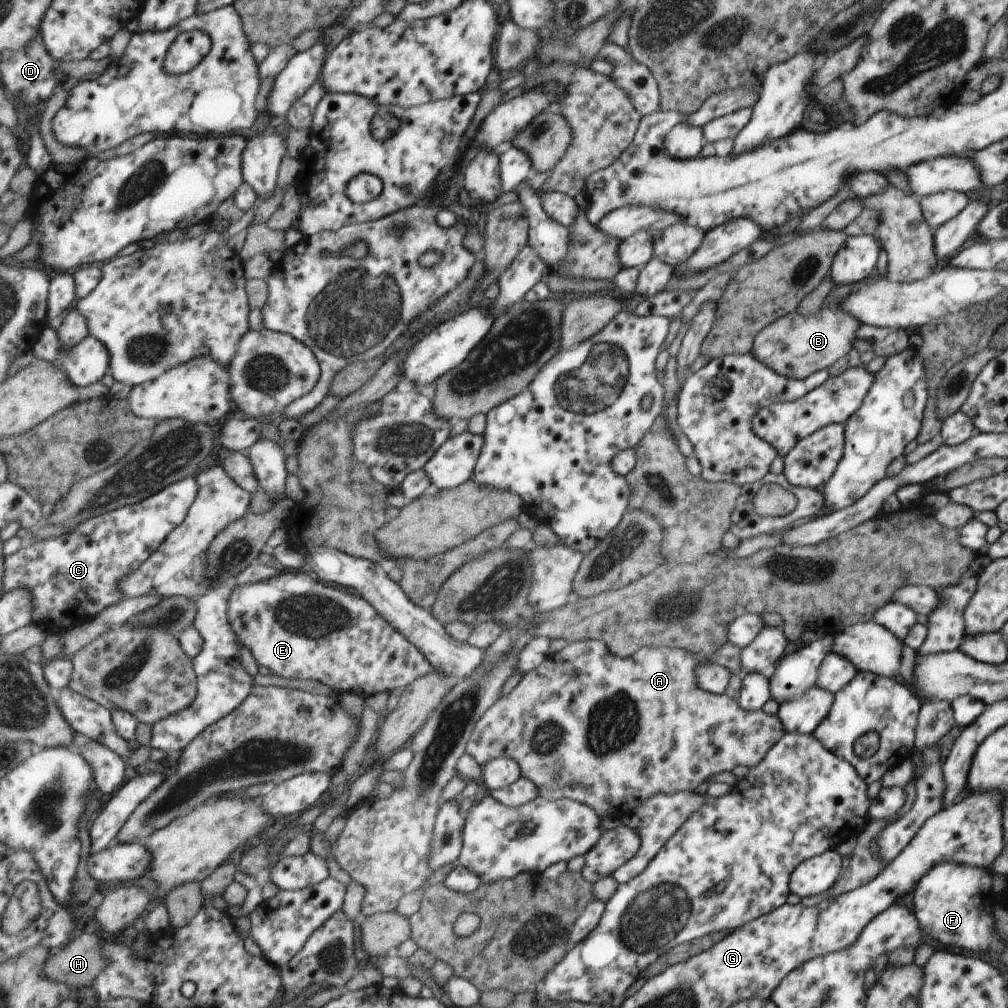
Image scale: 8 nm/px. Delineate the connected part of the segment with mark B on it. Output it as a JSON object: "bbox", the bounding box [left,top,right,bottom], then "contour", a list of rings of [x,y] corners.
{"bbox":[749,286,859,380],"contour":[[[833,286],[816,315],[806,318],[797,316],[793,312],[774,320],[755,336],[753,348],[749,354],[761,364],[788,379],[801,380],[818,370],[827,370],[829,366],[835,366],[840,356],[855,352],[855,342],[859,342],[857,338],[858,320],[850,312],[840,308],[842,302],[855,289],[857,286]]]}

